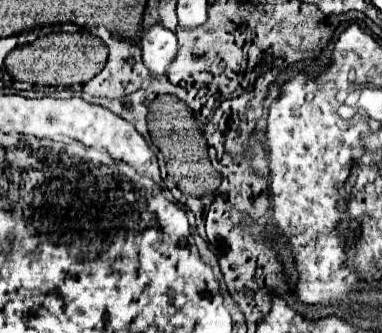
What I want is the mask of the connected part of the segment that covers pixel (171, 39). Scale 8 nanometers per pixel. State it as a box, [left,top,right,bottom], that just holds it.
[141,25,177,75]

